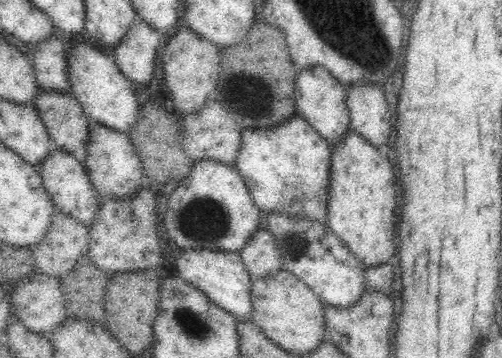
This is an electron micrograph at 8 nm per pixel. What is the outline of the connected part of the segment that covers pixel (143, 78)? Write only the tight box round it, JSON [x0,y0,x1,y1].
[110,19,159,84]

